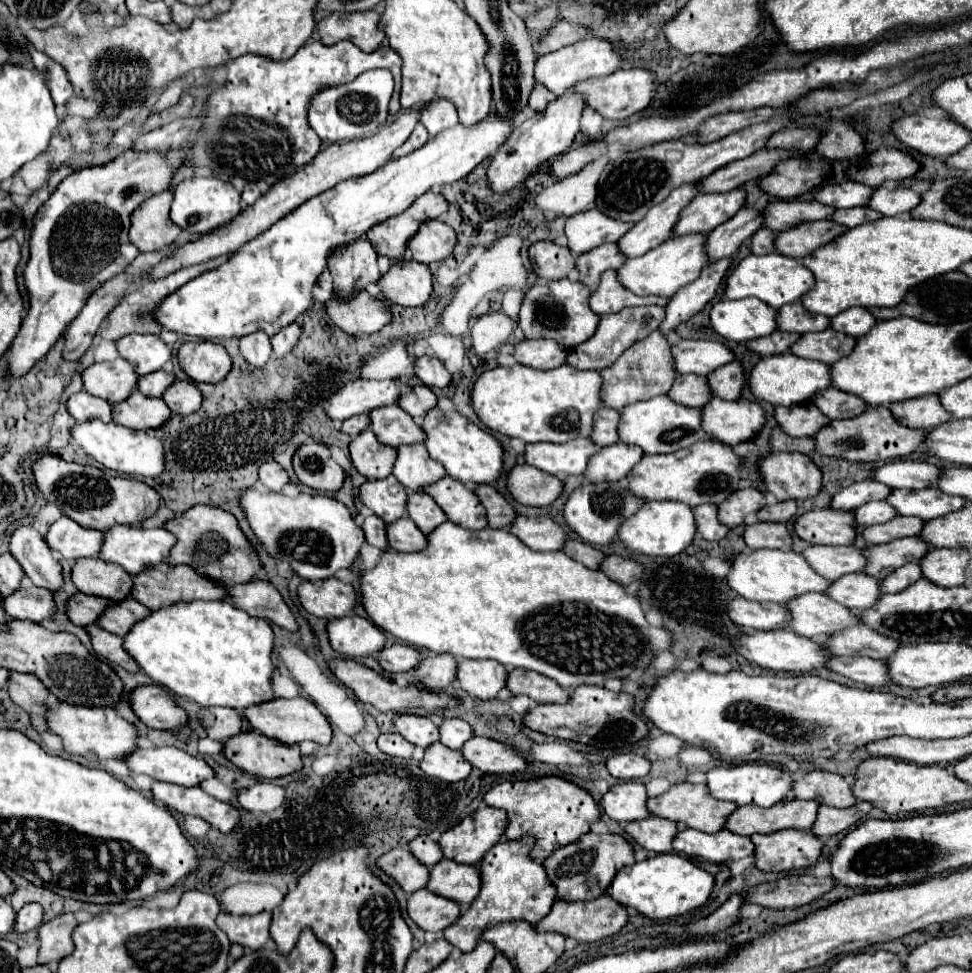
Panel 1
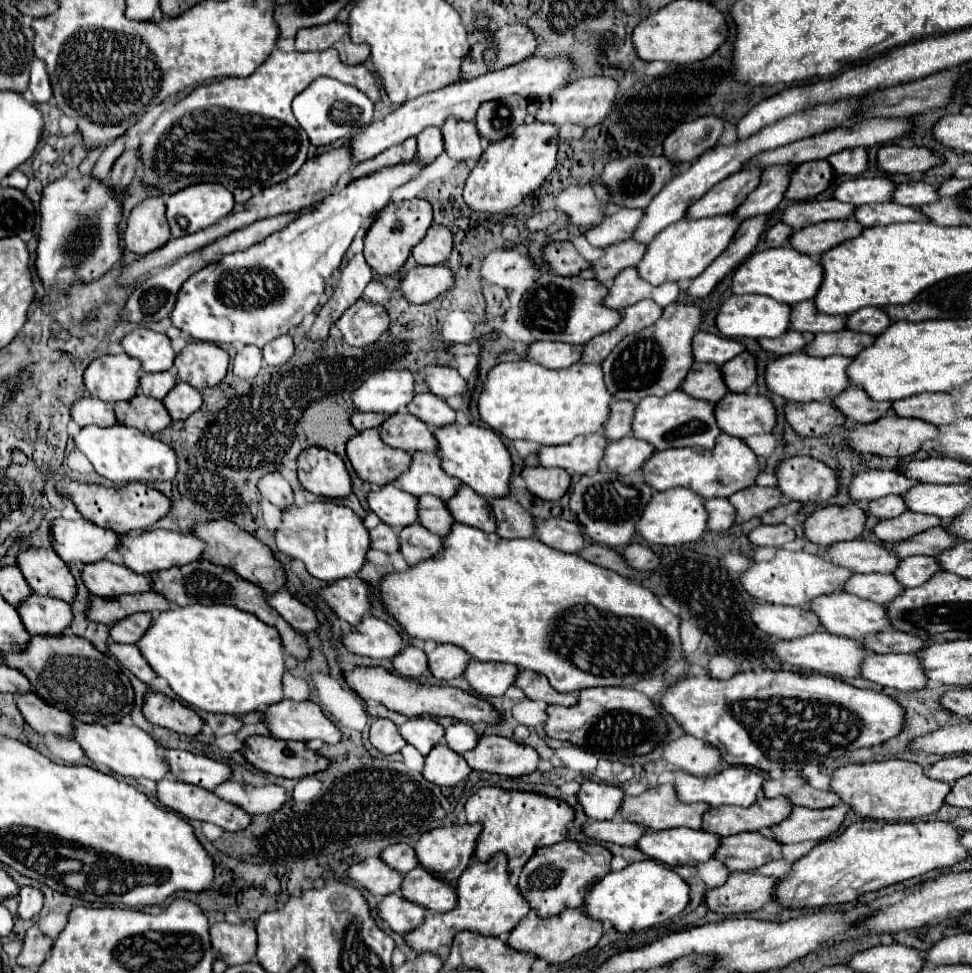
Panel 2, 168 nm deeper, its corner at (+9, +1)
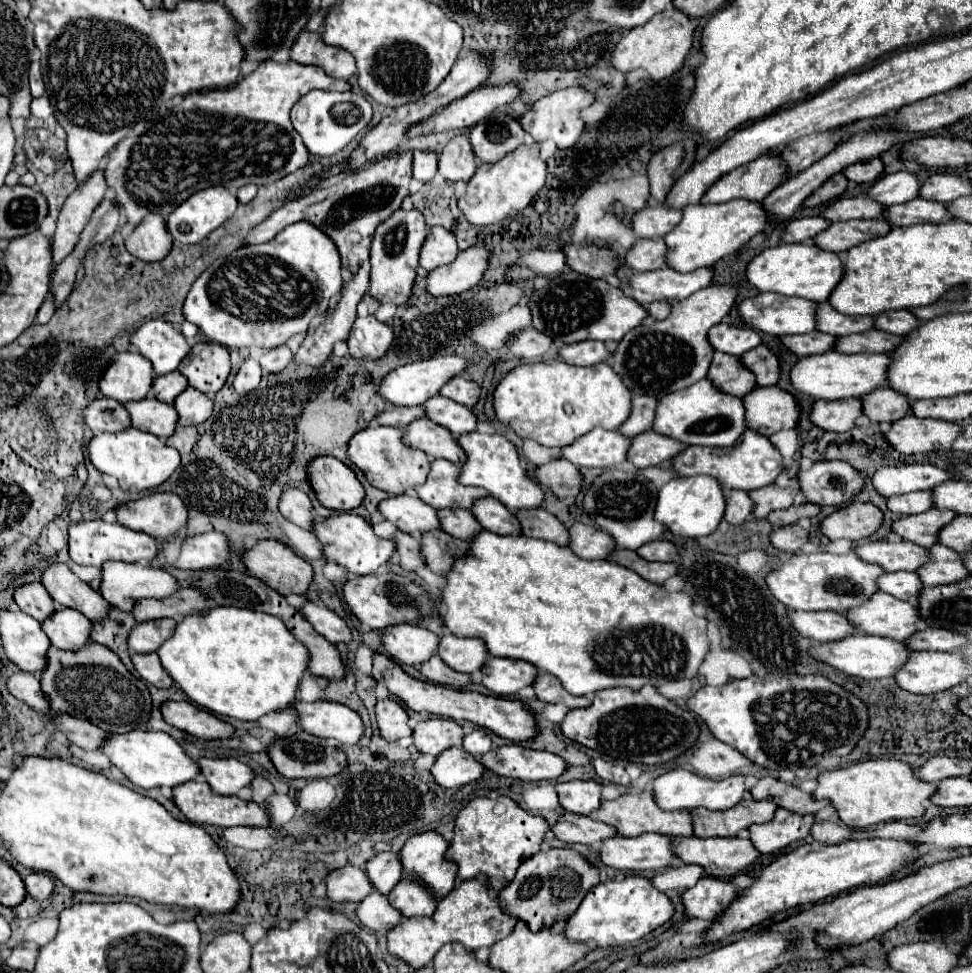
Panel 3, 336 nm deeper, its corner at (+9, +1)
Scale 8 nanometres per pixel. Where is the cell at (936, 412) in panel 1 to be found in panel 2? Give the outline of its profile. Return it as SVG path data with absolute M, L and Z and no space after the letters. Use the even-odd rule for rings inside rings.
M920 393L892 403L892 411L898 417L916 417L936 427L948 425L956 419L952 397L948 393Z

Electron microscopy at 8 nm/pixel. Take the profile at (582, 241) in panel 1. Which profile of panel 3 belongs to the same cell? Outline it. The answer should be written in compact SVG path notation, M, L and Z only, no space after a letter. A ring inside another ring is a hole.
M668 205L644 207L632 219L632 229L638 237L664 237L682 221L682 209L672 209Z

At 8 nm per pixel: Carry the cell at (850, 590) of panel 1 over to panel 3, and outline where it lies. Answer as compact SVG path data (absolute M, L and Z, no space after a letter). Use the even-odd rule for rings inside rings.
M898 571L898 573L884 573L878 579L878 589L890 593L904 601L918 601L922 591L922 581L916 571Z

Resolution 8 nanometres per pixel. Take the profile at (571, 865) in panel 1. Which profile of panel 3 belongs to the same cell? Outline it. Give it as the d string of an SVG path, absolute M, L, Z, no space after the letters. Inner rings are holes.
M546 849L538 851L534 857L526 859L512 879L510 885L506 885L498 893L500 909L508 913L510 917L516 917L528 925L532 933L550 929L550 925L556 925L560 921L566 921L582 903L586 893L600 883L600 873L596 867L592 867L582 855L578 855L572 849ZM566 869L578 873L578 875L566 875Z

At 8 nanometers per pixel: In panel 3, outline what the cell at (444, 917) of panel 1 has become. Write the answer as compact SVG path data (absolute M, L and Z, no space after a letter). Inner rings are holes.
M370 893L366 899L362 899L356 909L356 917L362 927L382 933L392 929L402 919L396 909L390 909L390 903L380 893Z

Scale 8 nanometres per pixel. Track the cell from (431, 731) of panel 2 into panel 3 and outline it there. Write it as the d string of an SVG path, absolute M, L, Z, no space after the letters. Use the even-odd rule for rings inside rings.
M428 719L414 727L414 745L420 753L440 755L450 747L462 747L464 731L452 719Z

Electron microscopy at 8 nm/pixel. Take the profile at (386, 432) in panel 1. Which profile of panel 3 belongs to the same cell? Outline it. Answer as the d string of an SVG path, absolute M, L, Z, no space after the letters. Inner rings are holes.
M422 417L414 421L414 425L408 425L404 439L408 441L408 445L422 449L430 459L448 459L456 465L466 463L466 453L460 449L450 431L430 421L428 417Z

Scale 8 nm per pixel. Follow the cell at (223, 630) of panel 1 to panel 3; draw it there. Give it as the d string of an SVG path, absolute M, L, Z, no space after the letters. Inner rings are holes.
M214 607L206 613L184 617L170 641L158 649L158 657L174 683L200 707L216 715L234 717L240 721L256 721L262 715L284 709L296 701L296 689L308 669L308 649L286 629L286 625L268 613L240 609L240 607Z

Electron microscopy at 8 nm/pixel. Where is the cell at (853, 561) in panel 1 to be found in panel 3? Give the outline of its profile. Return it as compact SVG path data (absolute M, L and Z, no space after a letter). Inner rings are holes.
M876 541L876 543L860 543L856 555L864 561L882 565L888 573L892 571L916 571L928 561L928 549L914 545L912 541Z

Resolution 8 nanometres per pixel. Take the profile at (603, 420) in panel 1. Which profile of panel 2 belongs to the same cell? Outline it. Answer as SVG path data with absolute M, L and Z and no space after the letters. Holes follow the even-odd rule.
M612 401L610 415L604 423L604 435L608 441L618 441L630 435L630 417L634 413L634 403L630 401Z

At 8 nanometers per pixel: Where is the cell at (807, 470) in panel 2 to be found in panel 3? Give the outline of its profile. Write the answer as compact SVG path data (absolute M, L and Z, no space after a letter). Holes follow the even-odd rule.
M818 461L810 471L800 471L800 489L816 505L844 505L864 489L864 475L846 461Z

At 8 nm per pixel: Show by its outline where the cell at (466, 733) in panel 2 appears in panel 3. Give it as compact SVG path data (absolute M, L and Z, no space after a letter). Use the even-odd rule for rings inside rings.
M478 729L478 731L472 731L472 733L468 733L464 737L464 745L462 747L468 753L472 753L474 757L480 757L480 755L492 751L492 739L484 729Z

